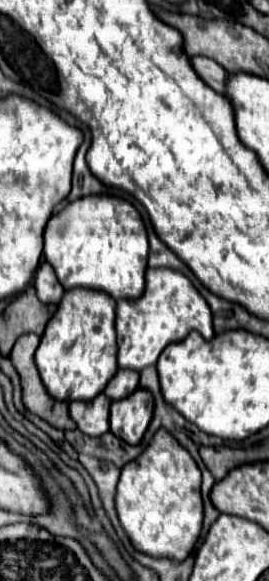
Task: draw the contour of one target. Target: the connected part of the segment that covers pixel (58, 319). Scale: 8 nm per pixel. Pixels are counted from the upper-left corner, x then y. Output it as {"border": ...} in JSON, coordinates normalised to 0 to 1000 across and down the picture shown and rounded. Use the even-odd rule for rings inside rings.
{"border":[[[312,494],[238,504],[216,535],[171,559],[126,614],[178,676],[216,683],[216,690],[335,690],[387,673],[394,659],[439,639],[424,532],[431,518],[401,511],[401,504]]]}

